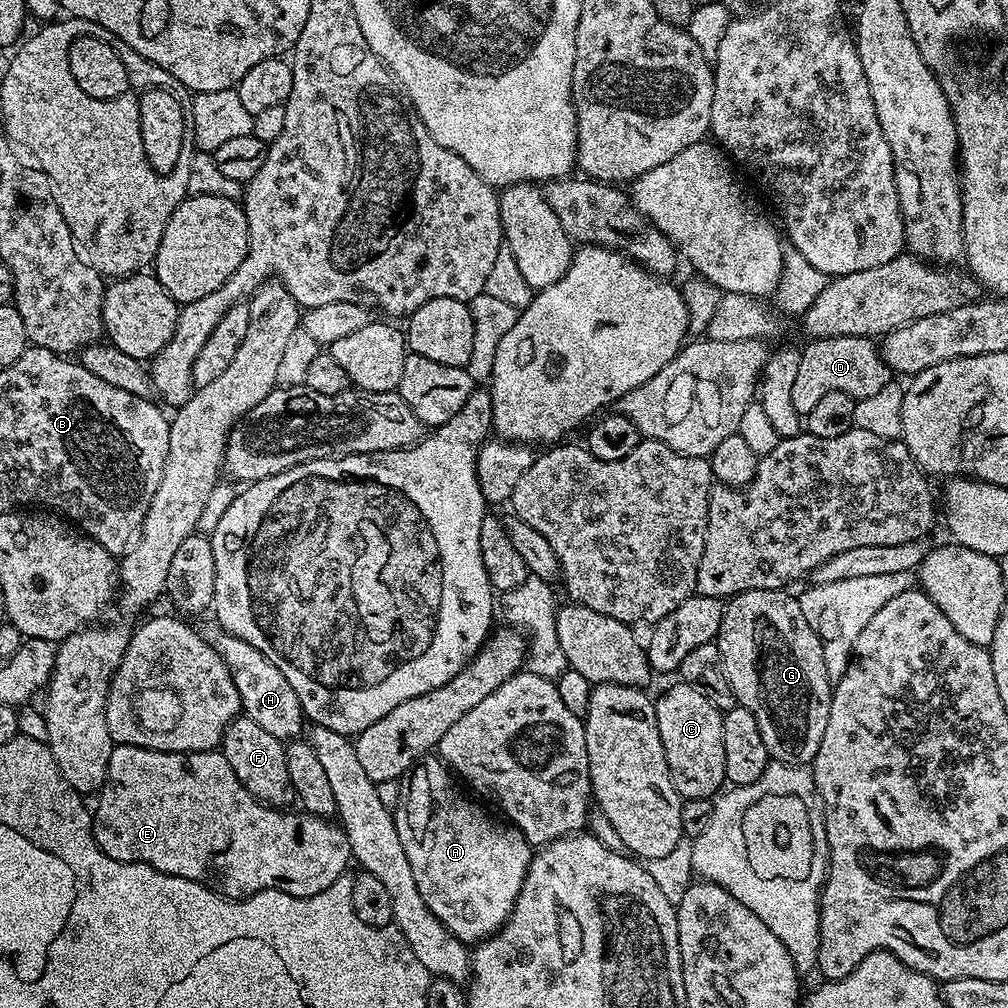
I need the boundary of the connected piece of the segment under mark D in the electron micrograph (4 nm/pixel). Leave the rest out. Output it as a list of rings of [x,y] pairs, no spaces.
[[[831,336],[830,338],[812,338],[807,341],[808,345],[803,345],[800,361],[798,362],[798,374],[794,377],[794,390],[792,396],[794,397],[794,410],[798,410],[801,414],[806,414],[812,407],[818,403],[819,399],[825,394],[830,394],[830,390],[842,390],[842,394],[850,394],[855,401],[860,401],[870,394],[874,394],[887,384],[893,383],[894,373],[891,368],[886,366],[886,362],[880,356],[880,349],[875,343],[867,336]]]

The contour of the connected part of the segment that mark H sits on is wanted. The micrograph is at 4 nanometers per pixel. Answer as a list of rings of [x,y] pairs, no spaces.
[[[219,626],[211,627],[203,629],[202,635],[226,662],[234,678],[234,686],[238,686],[243,715],[258,722],[258,726],[262,726],[262,730],[267,730],[269,734],[274,734],[274,738],[285,742],[297,739],[303,733],[300,731],[306,725],[306,717],[298,694],[294,694],[294,686],[286,682],[286,674],[282,674],[282,670],[278,670],[278,666],[274,666],[274,662],[266,659],[261,652],[254,650],[250,642],[242,642],[242,638]]]

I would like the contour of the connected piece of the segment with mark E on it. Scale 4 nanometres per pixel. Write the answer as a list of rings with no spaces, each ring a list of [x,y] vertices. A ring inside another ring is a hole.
[[[116,744],[110,754],[104,784],[95,800],[92,833],[110,859],[193,880],[229,900],[242,900],[262,890],[313,896],[345,875],[349,871],[348,864],[353,863],[350,842],[339,823],[311,816],[303,810],[288,812],[292,810],[281,810],[256,800],[254,794],[238,782],[238,774],[230,770],[230,762],[226,762],[220,750],[159,752],[153,748]]]

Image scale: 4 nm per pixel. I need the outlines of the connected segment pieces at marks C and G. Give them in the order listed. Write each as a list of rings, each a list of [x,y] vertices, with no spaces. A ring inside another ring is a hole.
[[[676,682],[673,688],[666,689],[661,694],[660,700],[658,696],[655,706],[658,734],[662,738],[662,750],[666,750],[666,766],[670,770],[674,790],[679,794],[681,801],[694,798],[712,800],[726,784],[724,778],[726,774],[726,746],[722,746],[724,713],[712,705],[710,698],[706,698],[706,694],[702,694],[702,690],[683,682]]]
[[[773,586],[771,588],[763,588],[762,590],[746,590],[745,592],[739,592],[737,596],[731,597],[731,599],[729,599],[724,605],[720,633],[717,634],[714,642],[722,654],[722,670],[726,674],[726,682],[730,682],[730,690],[734,690],[734,698],[736,699],[736,703],[739,705],[739,707],[750,710],[750,714],[754,714],[754,722],[758,722],[758,730],[762,734],[762,742],[766,742],[766,750],[768,751],[769,757],[771,757],[771,759],[778,764],[786,764],[789,766],[808,766],[811,765],[812,760],[815,758],[815,755],[818,752],[818,748],[822,743],[822,736],[826,732],[827,719],[830,718],[830,708],[834,684],[833,681],[829,680],[828,675],[826,674],[826,658],[822,658],[822,642],[818,638],[818,634],[814,634],[814,630],[810,630],[810,622],[806,622],[806,618],[802,614],[802,606],[800,605],[799,599],[797,599],[795,595],[791,596],[790,593],[784,591],[788,590],[781,590],[779,587]]]

